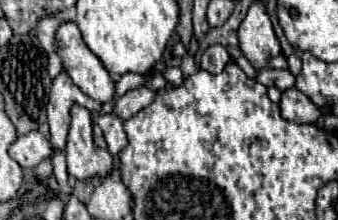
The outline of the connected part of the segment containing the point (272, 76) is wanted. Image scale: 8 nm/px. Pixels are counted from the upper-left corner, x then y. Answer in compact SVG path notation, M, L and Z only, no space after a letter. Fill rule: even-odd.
M259 69L255 81L261 83L261 85L265 85L265 87L275 85L281 91L291 89L295 85L295 77L291 75L289 69Z

